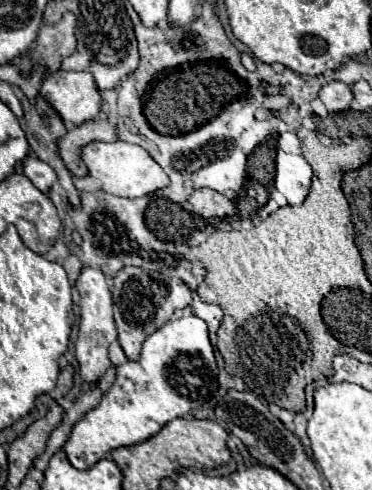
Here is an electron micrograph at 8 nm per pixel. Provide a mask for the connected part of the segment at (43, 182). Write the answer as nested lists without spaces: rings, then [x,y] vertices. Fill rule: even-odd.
[[[29,154],[29,156],[23,160],[23,174],[25,174],[41,192],[49,192],[51,184],[57,180],[55,170],[53,170],[47,162],[39,160],[39,158],[33,156],[33,154]]]

